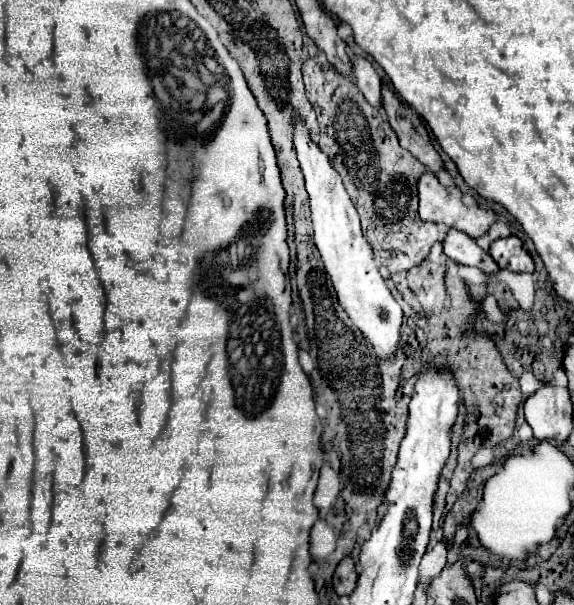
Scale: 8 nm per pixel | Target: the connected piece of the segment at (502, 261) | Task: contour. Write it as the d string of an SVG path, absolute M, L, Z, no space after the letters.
M518 236L494 240L490 246L490 256L502 270L510 272L534 272L534 262L530 254L524 250L522 240Z

